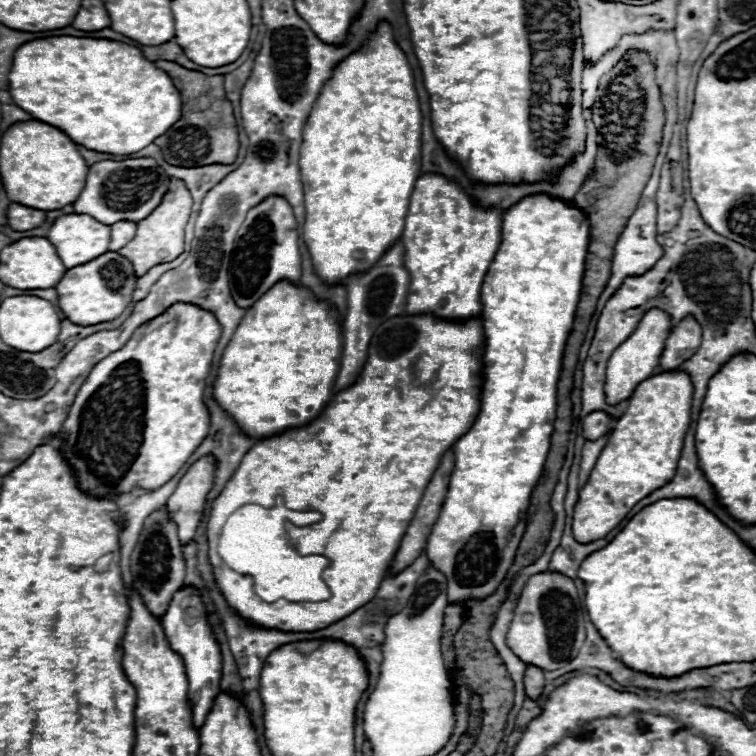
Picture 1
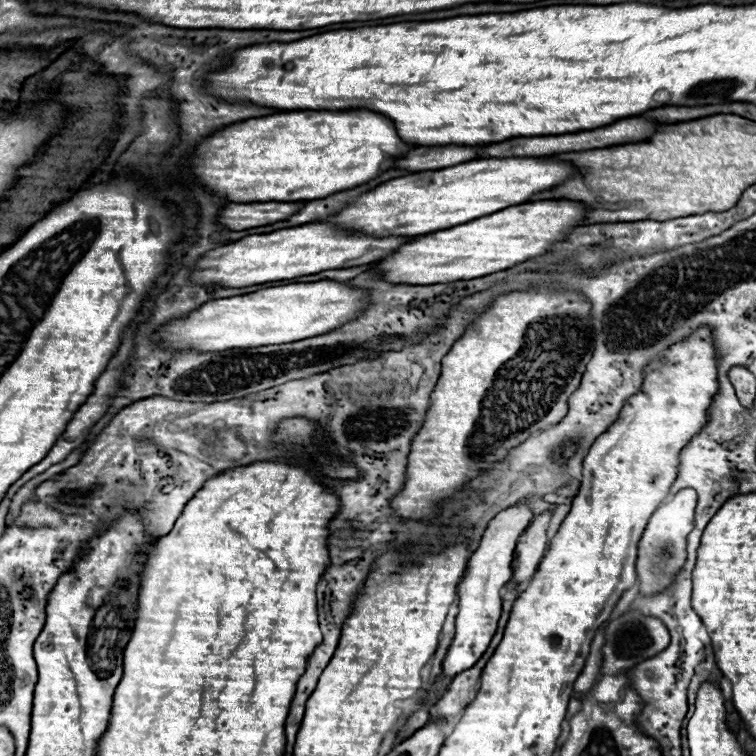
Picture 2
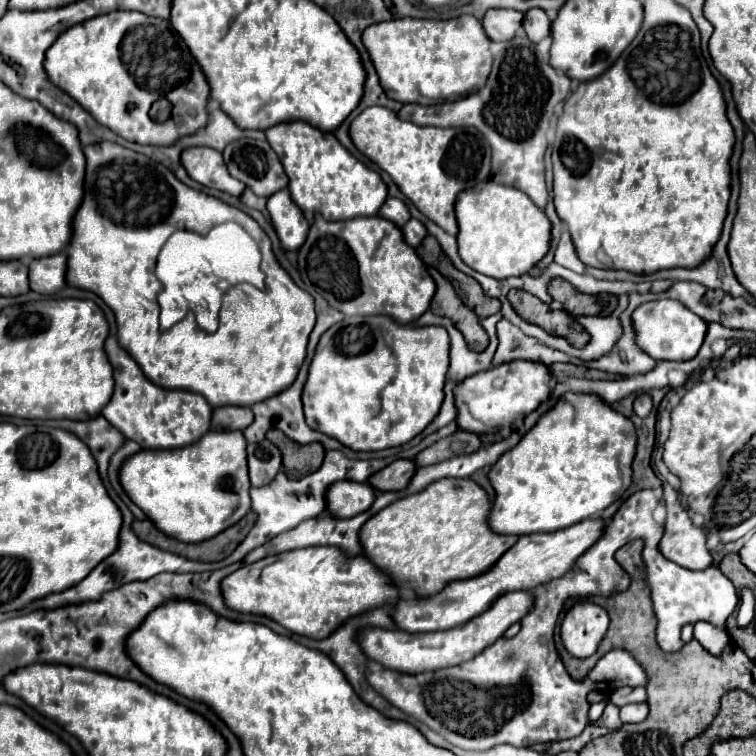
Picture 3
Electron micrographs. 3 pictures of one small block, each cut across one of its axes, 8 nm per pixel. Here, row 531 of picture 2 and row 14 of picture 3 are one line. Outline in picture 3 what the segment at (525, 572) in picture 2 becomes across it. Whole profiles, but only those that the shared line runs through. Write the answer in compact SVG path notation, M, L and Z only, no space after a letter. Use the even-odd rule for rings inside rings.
M532 8L532 10L528 10L524 16L526 16L526 18L524 18L524 30L526 30L526 34L532 38L532 42L540 42L542 38L546 38L546 36L552 34L552 30L550 30L550 28L552 28L552 22L550 22L550 18L546 16L544 10Z

